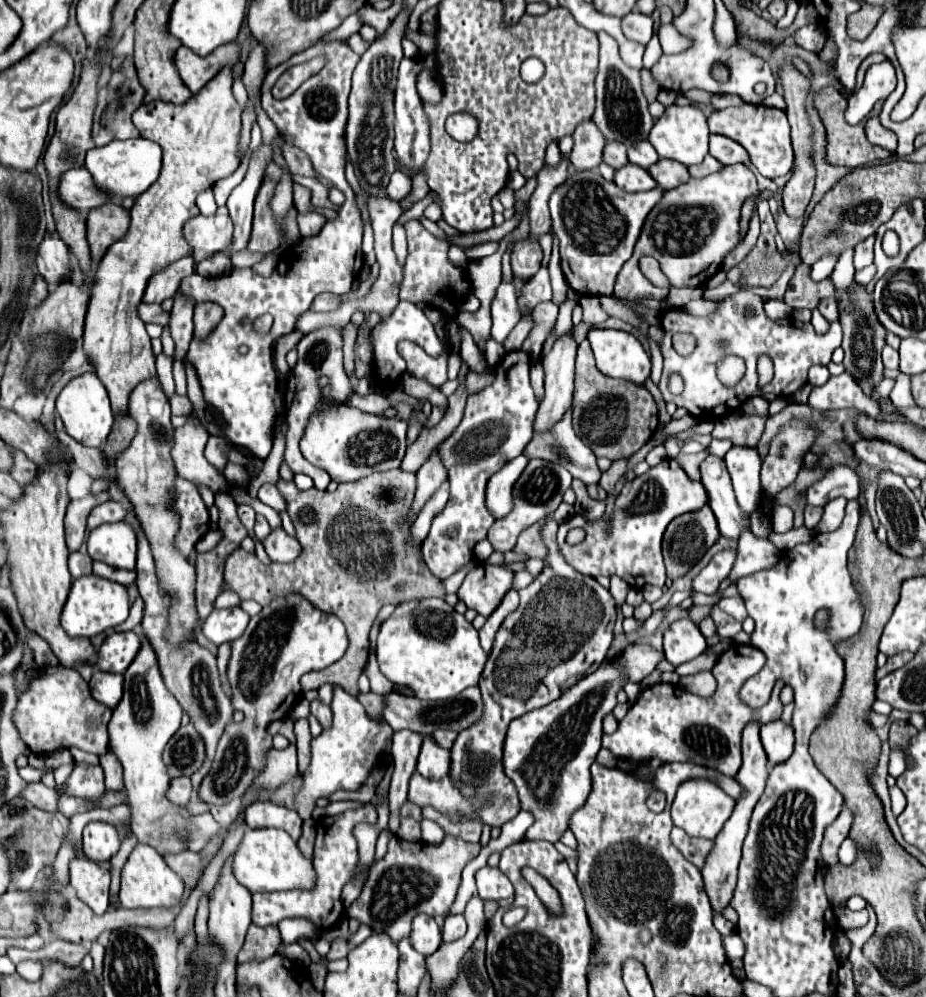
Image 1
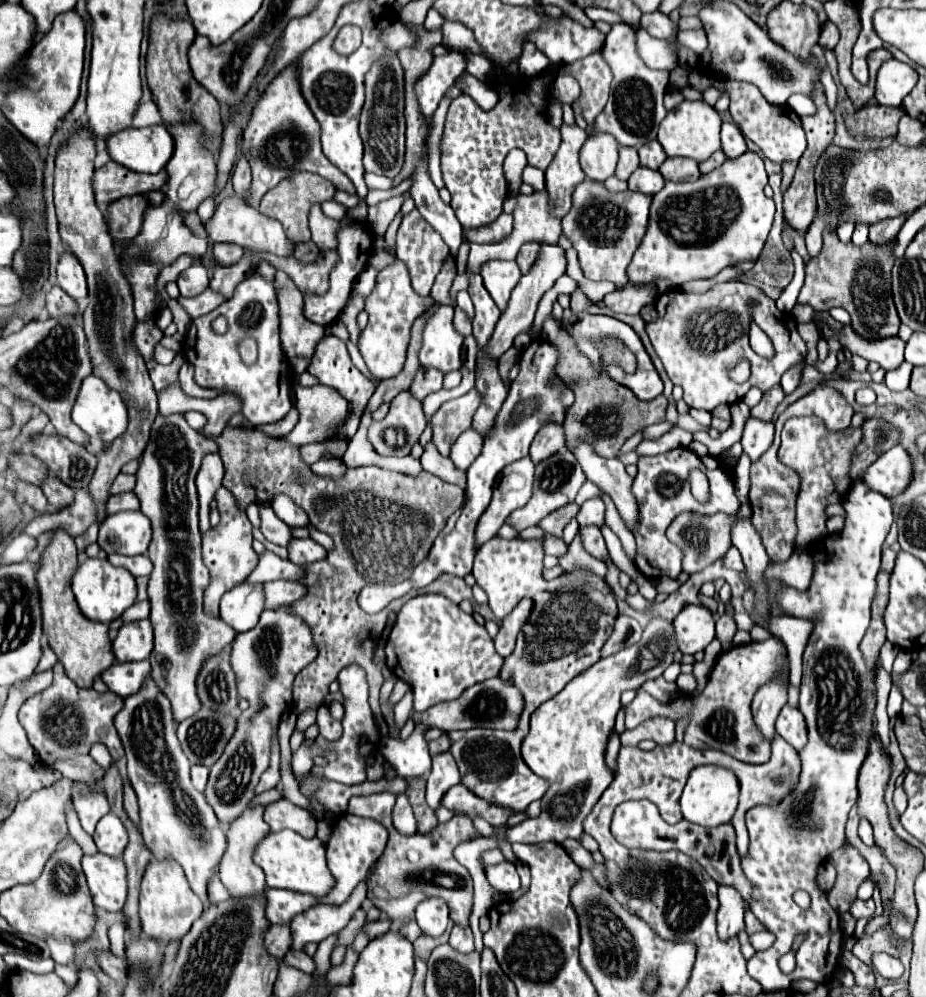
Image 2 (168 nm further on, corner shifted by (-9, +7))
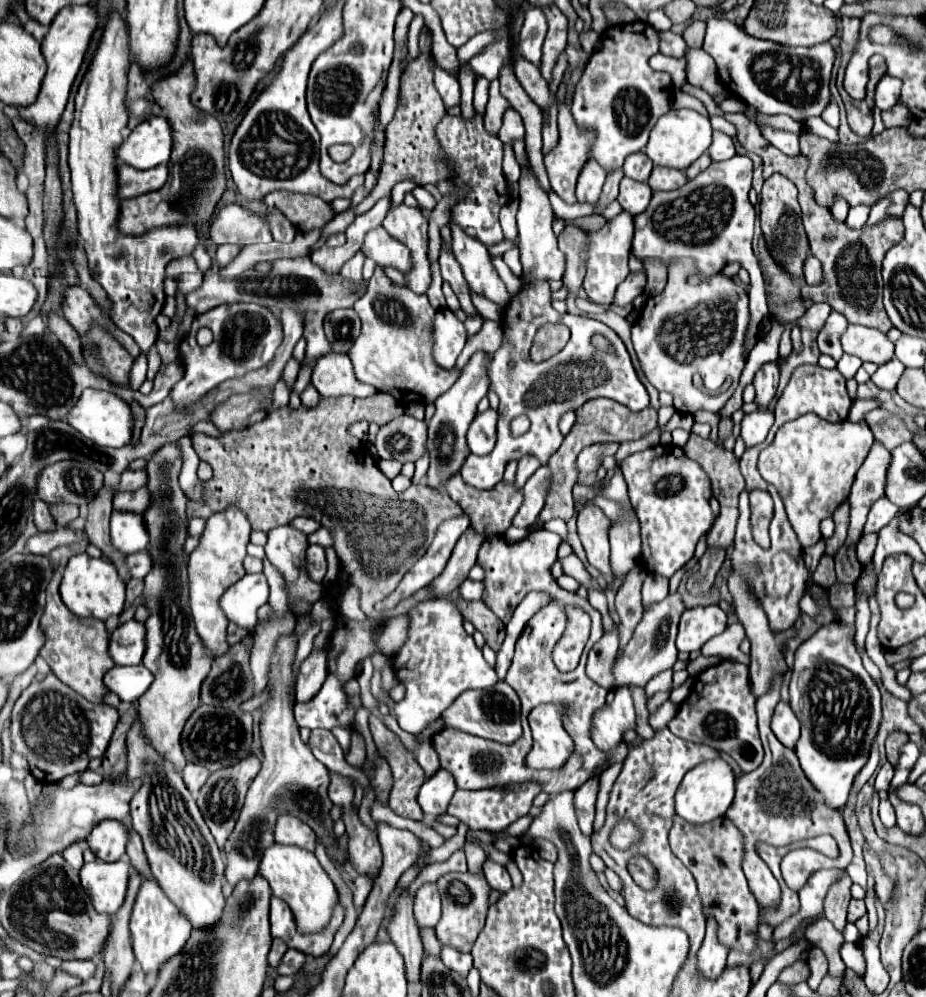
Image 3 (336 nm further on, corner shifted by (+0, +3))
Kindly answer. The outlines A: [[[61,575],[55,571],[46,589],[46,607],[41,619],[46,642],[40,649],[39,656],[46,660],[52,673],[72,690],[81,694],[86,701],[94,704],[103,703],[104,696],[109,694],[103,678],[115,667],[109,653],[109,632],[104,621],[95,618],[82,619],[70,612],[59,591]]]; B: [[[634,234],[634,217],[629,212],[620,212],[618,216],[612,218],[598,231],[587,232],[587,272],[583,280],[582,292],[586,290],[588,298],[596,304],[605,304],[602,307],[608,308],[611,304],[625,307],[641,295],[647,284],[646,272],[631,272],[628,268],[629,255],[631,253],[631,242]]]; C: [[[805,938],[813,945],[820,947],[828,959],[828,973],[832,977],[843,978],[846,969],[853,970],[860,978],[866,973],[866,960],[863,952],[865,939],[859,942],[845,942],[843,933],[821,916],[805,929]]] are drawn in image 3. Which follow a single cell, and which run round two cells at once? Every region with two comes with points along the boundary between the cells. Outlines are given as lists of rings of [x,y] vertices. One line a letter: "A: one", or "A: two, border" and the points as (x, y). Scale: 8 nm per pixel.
A: one
B: two, border (630, 271), (617, 286), (613, 302)
C: two, border (845, 942), (840, 947), (839, 953), (841, 960), (847, 967)

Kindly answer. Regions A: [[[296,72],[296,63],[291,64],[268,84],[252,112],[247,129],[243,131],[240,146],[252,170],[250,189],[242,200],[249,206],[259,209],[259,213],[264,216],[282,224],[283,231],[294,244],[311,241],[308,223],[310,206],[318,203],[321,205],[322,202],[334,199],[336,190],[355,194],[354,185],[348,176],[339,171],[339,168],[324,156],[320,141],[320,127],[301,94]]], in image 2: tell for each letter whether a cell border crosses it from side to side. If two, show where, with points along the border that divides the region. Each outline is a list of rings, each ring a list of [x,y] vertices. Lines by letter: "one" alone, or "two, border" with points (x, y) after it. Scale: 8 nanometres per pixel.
A: two, border (336, 189), (328, 179), (317, 173), (294, 171), (262, 196), (258, 208)

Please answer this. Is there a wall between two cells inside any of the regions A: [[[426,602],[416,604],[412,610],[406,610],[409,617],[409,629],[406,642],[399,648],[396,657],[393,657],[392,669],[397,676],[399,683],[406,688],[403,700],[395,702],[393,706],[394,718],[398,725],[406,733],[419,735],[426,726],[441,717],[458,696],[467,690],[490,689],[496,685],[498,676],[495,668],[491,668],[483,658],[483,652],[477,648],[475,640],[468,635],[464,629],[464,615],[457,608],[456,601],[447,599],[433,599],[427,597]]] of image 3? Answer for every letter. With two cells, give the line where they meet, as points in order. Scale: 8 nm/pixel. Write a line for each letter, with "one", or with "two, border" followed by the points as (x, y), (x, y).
A: one

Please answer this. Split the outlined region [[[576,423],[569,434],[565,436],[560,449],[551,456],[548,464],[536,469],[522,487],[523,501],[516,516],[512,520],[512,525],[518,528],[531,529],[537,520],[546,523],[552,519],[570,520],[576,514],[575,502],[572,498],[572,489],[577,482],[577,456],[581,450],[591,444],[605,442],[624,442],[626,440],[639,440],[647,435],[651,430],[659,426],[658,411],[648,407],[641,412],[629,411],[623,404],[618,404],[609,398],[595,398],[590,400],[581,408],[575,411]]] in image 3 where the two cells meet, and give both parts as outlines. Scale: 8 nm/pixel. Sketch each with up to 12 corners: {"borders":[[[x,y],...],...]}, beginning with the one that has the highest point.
{"borders":[[[609,398],[575,411],[576,423],[551,456],[539,520],[570,520],[577,456],[591,444],[639,440],[658,411],[629,411]],[[542,466],[522,487],[512,525],[531,529],[544,508],[550,468]]]}

